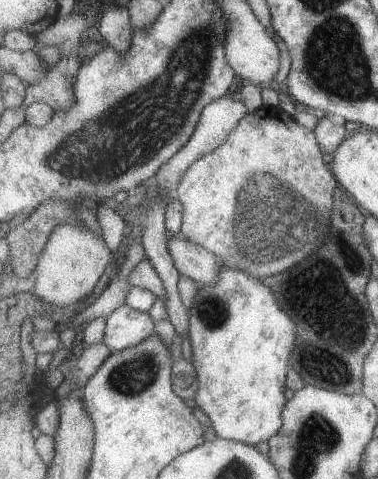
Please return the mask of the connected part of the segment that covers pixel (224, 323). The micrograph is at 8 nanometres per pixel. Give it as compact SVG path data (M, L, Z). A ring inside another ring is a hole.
M223 263L216 282L200 286L193 307L190 307L191 343L195 351L195 369L201 379L197 393L199 407L209 413L219 437L257 445L269 441L283 427L285 386L290 374L291 355L297 345L297 323L279 305L273 291L241 268Z

